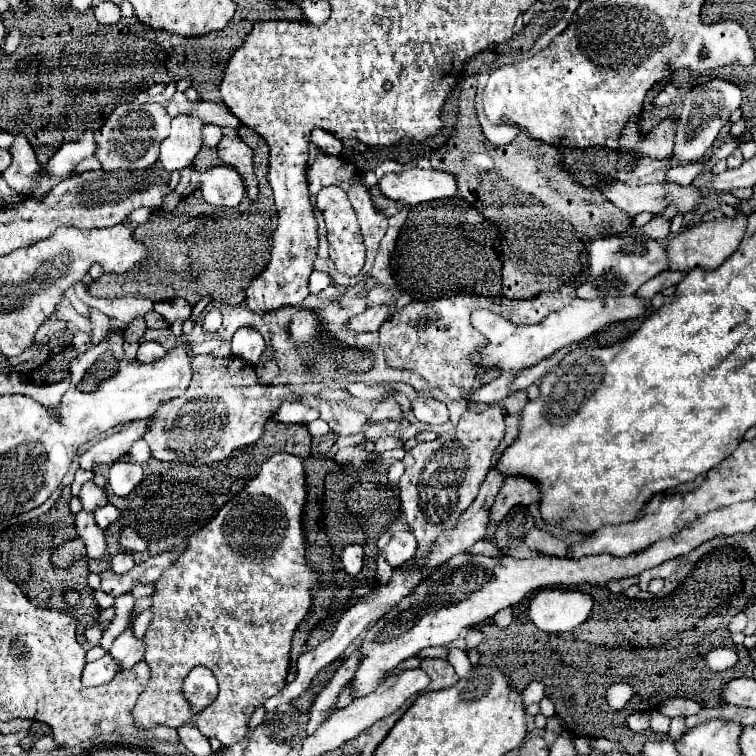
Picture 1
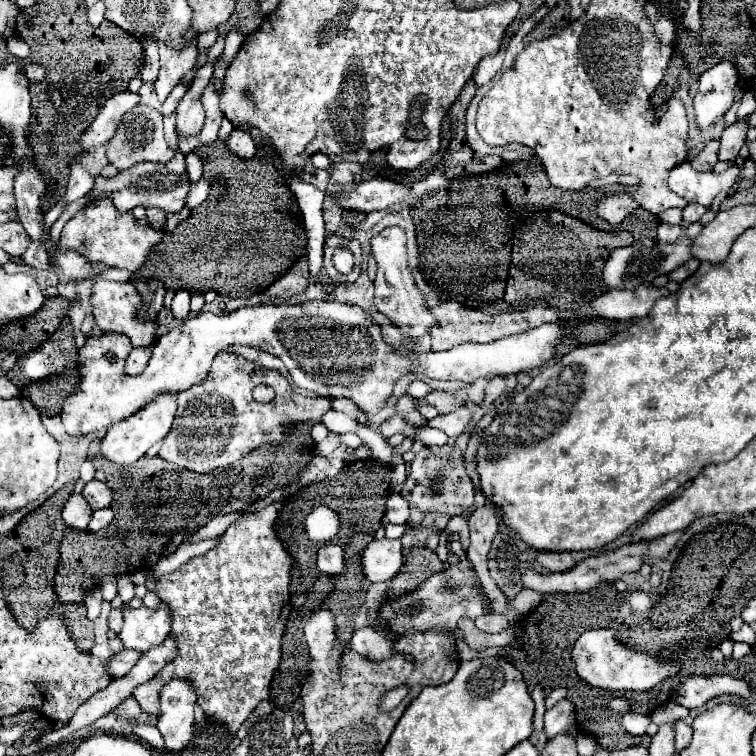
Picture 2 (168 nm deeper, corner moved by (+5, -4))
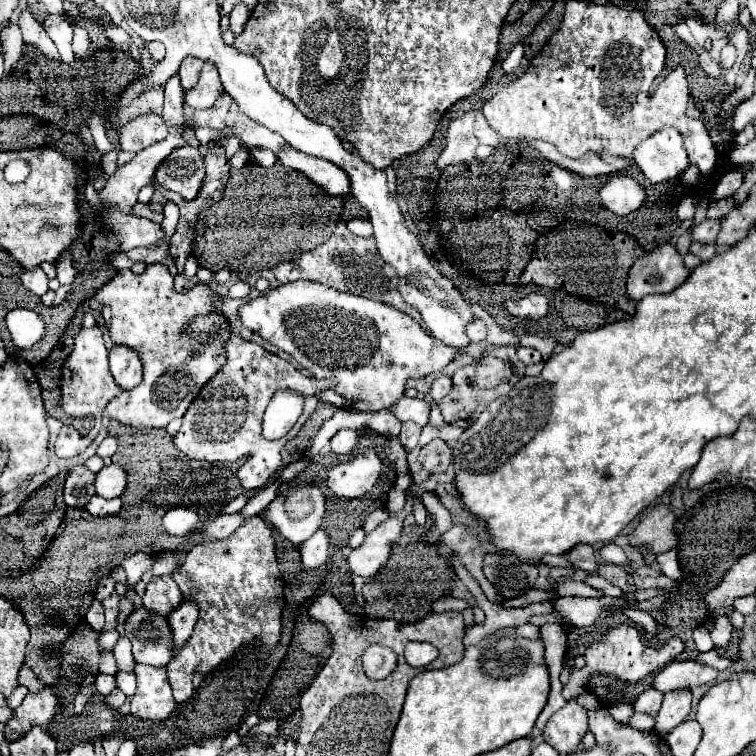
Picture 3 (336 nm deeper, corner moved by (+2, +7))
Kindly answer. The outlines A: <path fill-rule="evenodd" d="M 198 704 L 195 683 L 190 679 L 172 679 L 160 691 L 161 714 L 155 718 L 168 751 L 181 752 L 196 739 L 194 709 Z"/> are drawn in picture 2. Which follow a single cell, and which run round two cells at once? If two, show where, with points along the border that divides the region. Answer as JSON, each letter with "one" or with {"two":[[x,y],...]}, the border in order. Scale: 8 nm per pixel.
{"A":"one"}

